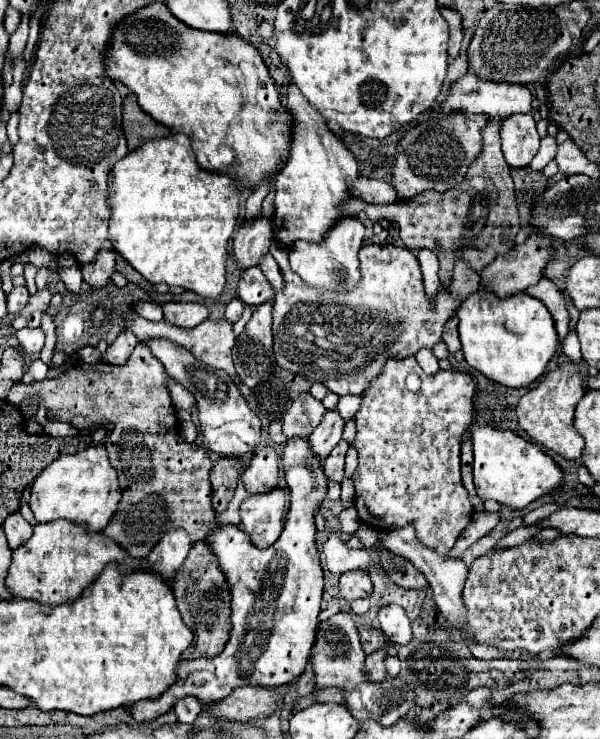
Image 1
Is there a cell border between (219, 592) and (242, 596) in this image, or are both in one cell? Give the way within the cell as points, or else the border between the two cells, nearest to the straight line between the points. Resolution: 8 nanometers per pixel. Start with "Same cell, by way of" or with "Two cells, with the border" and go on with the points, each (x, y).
Two cells, with the border (225, 649), (232, 629), (230, 618), (232, 593), (230, 592), (227, 578), (219, 565), (219, 560), (209, 549), (208, 543), (205, 543), (205, 540)

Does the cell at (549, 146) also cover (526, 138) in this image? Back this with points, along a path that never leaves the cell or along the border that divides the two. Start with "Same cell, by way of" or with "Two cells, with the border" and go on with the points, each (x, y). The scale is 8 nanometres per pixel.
Two cells, with the border (529, 166), (531, 164), (531, 161), (533, 160), (533, 157), (535, 157), (535, 155), (539, 152), (540, 138)

